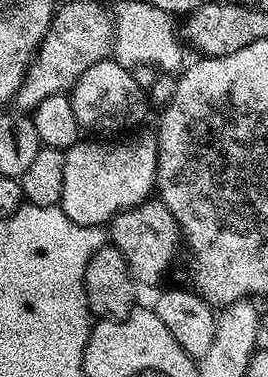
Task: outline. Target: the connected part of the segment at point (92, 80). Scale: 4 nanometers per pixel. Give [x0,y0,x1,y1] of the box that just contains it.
[70,60,148,136]

